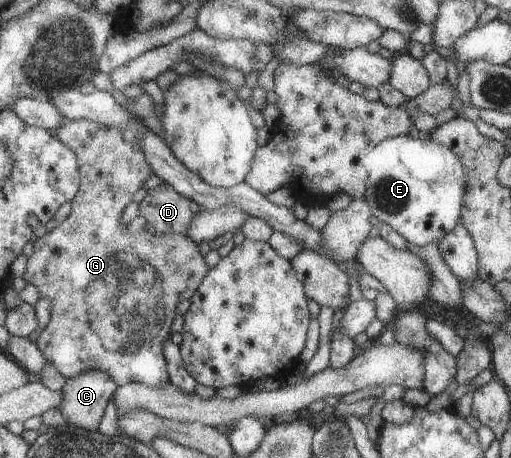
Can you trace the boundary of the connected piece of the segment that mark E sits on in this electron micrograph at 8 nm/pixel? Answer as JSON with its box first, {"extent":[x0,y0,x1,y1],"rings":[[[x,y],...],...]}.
{"extent":[364,134,470,246],"rings":[[[400,134],[381,141],[367,153],[364,162],[369,171],[364,198],[377,217],[378,224],[387,223],[407,242],[417,246],[439,242],[456,229],[466,205],[464,195],[470,189],[470,175],[467,173],[466,163],[448,146],[432,139],[422,140],[416,134]]]}

